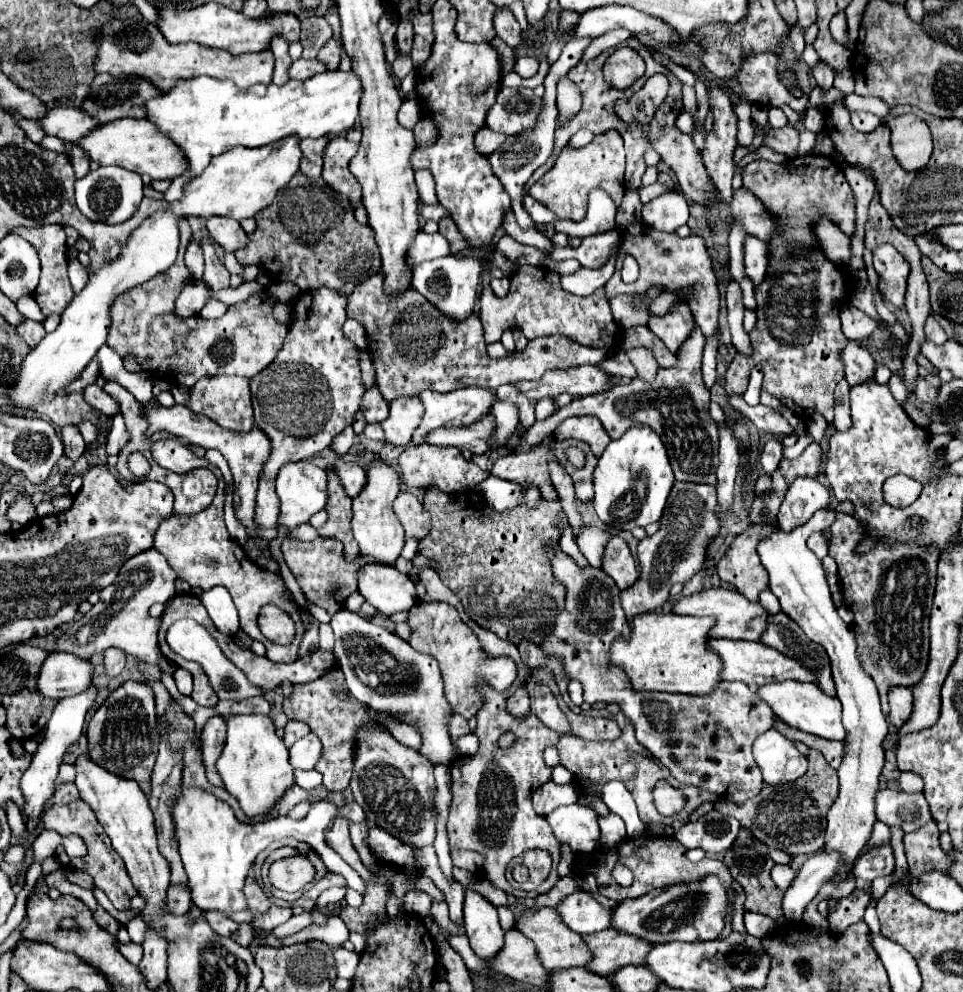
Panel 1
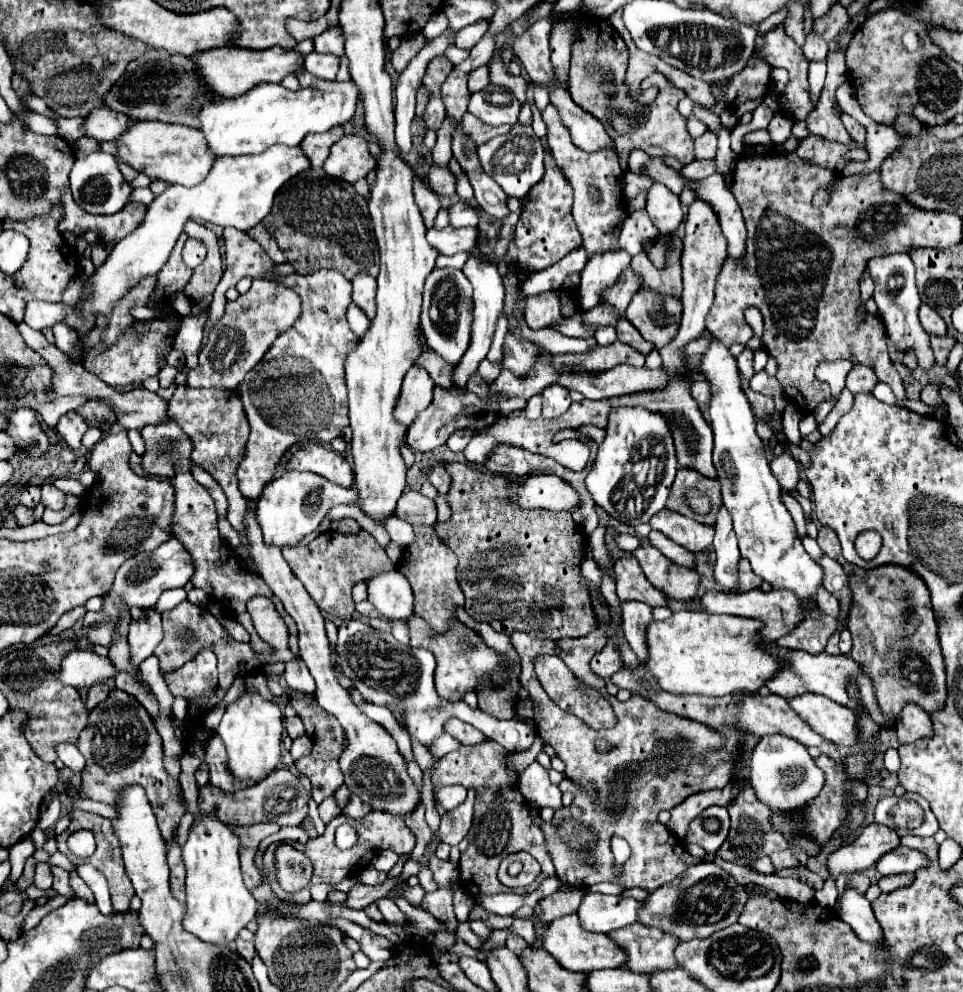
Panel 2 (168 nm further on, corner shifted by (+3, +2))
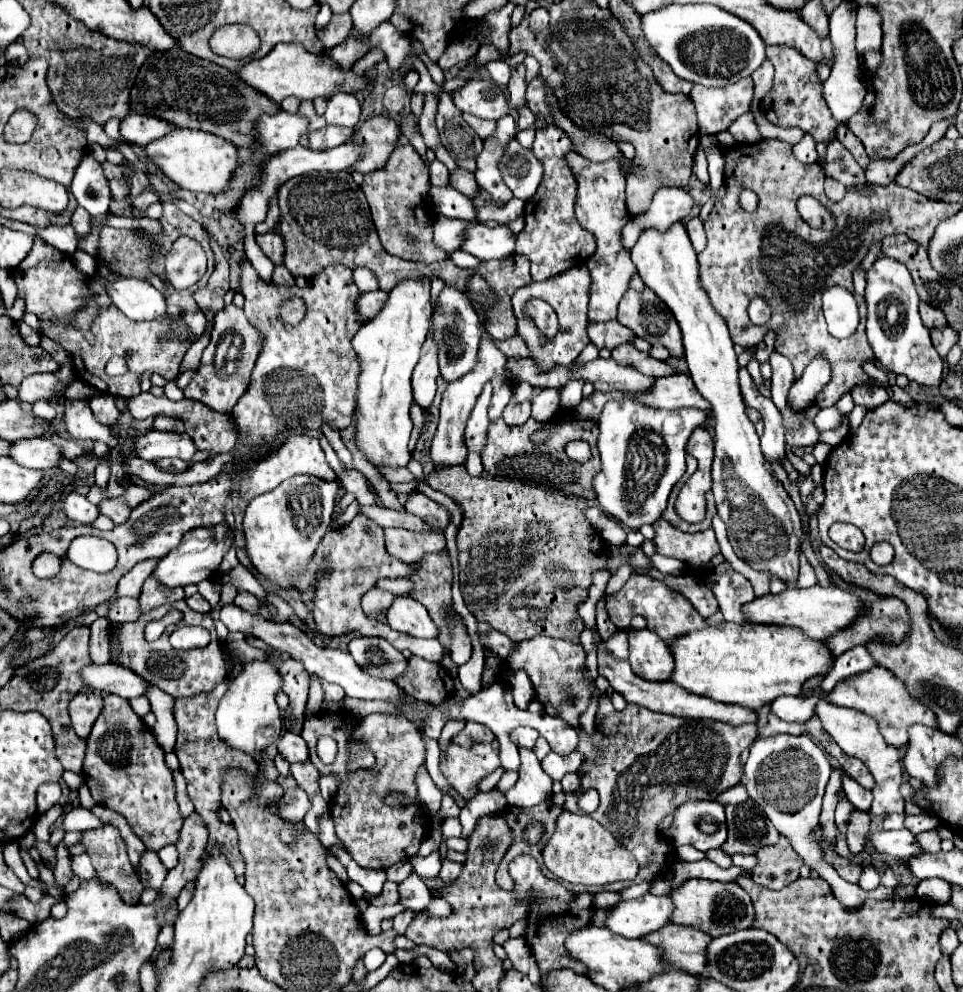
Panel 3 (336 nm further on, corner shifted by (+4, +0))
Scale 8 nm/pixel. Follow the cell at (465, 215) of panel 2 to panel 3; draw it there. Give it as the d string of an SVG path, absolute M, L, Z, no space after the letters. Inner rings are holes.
M509 200L507 204L501 204L501 206L495 206L495 204L485 204L485 206L479 206L477 212L479 212L479 222L497 222L497 224L509 224L517 218L523 216L523 200Z

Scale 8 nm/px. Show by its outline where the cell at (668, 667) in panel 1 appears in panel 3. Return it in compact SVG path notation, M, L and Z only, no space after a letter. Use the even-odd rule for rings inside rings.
M729 624L709 626L677 638L671 646L675 656L673 682L723 704L739 704L759 710L779 696L799 696L801 686L815 676L825 676L835 662L835 654L823 640L811 640L791 626Z

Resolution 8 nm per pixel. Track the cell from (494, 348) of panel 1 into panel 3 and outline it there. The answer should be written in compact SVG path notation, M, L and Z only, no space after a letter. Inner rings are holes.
M487 382L483 386L481 396L477 398L477 404L471 412L471 418L467 422L467 430L465 430L465 440L467 440L467 448L469 452L483 452L483 444L487 444L487 428L489 428L489 418L487 418L487 406L491 400L491 384Z

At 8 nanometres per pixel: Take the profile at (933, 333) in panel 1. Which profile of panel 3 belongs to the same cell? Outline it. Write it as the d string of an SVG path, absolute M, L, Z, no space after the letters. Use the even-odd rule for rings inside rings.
M921 302L919 312L921 312L921 320L923 320L923 324L927 324L927 328L945 328L947 326L943 310L939 310L937 306Z

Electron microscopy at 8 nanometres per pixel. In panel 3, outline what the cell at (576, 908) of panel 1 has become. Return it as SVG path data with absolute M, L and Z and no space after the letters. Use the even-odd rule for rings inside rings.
M647 894L637 900L625 900L611 908L607 928L625 938L643 938L671 924L673 906L671 896Z

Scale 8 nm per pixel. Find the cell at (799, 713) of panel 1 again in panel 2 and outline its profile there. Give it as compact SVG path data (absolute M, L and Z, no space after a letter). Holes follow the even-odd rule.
M800 694L788 702L792 710L826 740L836 746L856 744L856 716L848 706L840 706L818 694Z

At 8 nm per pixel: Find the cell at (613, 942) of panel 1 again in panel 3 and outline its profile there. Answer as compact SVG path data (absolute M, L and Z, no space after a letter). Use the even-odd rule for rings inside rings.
M669 924L667 928L649 934L645 940L663 948L667 954L665 960L671 962L671 966L703 974L707 966L707 944L713 938L691 926Z

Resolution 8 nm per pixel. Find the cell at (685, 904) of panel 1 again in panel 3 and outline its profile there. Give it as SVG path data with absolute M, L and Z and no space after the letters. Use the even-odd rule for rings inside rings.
M689 880L681 888L671 892L675 902L673 924L693 926L697 930L707 932L709 936L717 938L723 934L731 934L735 930L745 930L753 926L755 908L751 904L749 894L735 882L711 882L711 880Z

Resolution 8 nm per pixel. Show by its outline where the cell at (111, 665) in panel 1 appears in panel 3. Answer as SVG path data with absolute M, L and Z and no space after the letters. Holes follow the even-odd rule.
M79 692L71 698L69 716L73 730L81 740L87 740L101 708L103 708L103 698L95 692Z

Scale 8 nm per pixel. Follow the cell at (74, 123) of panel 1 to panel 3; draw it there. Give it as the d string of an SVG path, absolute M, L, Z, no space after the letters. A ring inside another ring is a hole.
M129 114L121 120L121 138L129 144L143 146L151 140L159 140L159 136L167 136L167 132L173 132L175 128L175 124L167 124L167 120L159 120L155 116Z

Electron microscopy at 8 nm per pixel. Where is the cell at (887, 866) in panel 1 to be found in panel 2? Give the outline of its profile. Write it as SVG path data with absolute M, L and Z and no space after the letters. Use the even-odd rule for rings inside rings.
M898 846L896 850L884 854L884 858L880 858L874 866L882 876L904 874L904 872L916 872L918 868L926 866L926 858L918 850Z

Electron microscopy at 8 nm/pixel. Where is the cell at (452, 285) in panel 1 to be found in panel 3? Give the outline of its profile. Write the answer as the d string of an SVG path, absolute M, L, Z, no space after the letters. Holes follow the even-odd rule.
M445 286L439 294L439 308L433 312L431 330L439 344L439 374L445 382L459 380L477 364L477 350L481 340L481 322L477 312L471 308L469 298L457 288Z

